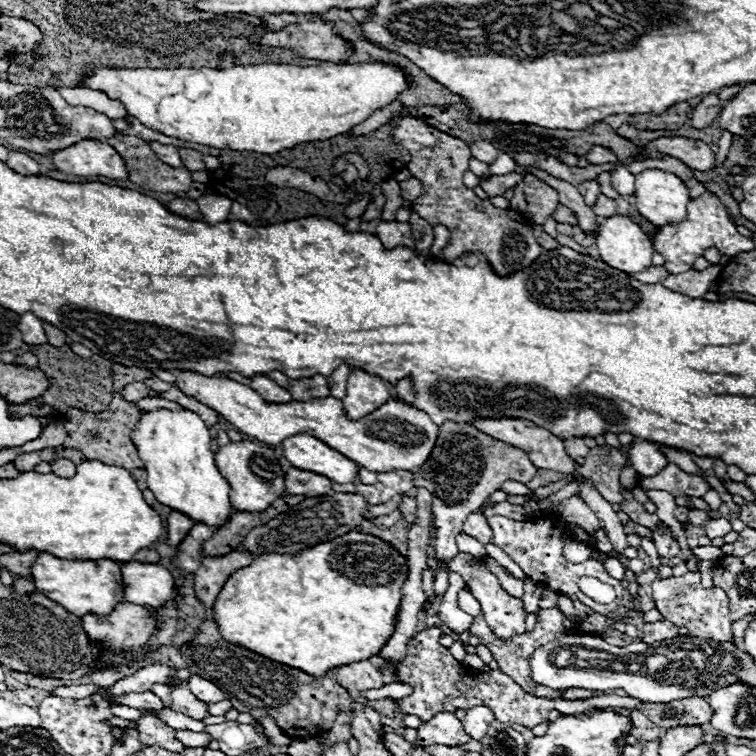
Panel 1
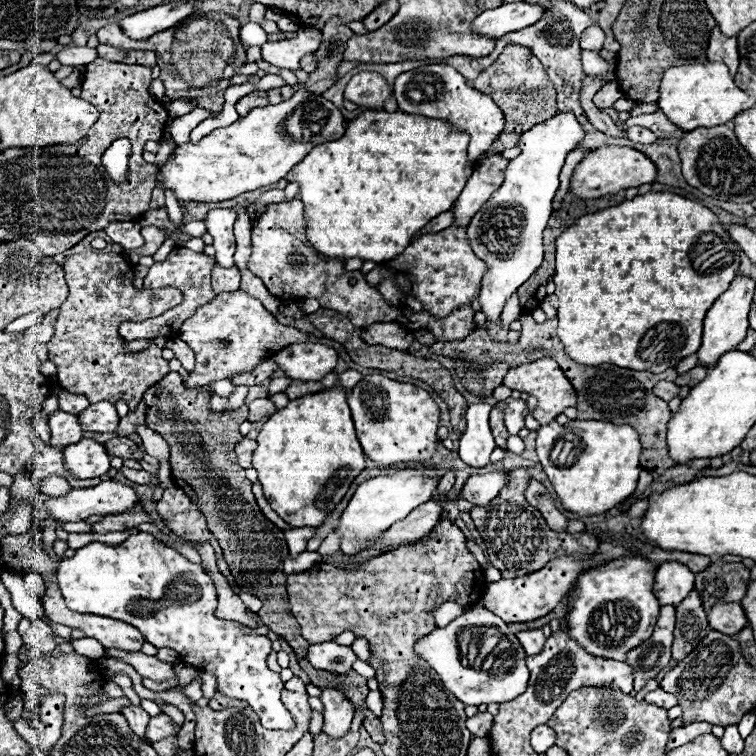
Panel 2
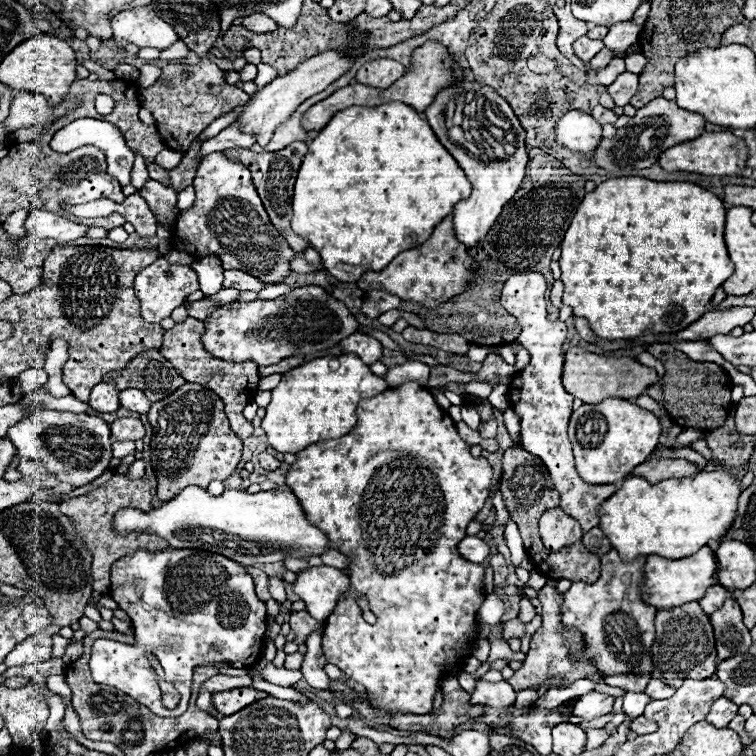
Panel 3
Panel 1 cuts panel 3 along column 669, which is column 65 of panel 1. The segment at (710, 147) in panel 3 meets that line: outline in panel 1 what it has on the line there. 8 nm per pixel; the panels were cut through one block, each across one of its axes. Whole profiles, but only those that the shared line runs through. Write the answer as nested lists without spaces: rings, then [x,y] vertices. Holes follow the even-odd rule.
[[[82,140],[70,148],[52,154],[54,164],[76,176],[108,176],[114,180],[126,180],[128,170],[124,158],[114,148],[100,140]]]

